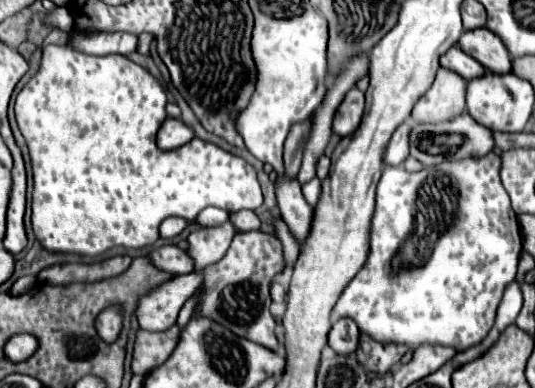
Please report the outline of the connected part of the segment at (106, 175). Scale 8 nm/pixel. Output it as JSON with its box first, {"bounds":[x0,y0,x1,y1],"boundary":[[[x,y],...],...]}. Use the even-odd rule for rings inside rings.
{"bounds":[16,45,262,255],"boundary":[[[46,45],[42,49],[42,65],[40,71],[28,81],[28,85],[18,93],[16,97],[16,121],[18,127],[26,139],[26,145],[30,149],[30,159],[32,159],[32,171],[34,171],[34,193],[32,193],[32,229],[40,245],[50,251],[50,253],[76,253],[76,255],[102,255],[112,247],[126,247],[126,249],[142,249],[152,245],[158,239],[158,225],[168,219],[168,217],[182,217],[188,223],[196,223],[198,213],[208,207],[220,207],[226,209],[228,213],[236,213],[242,209],[258,209],[262,205],[262,189],[256,179],[256,171],[252,165],[248,165],[242,157],[236,157],[212,143],[206,143],[202,139],[186,143],[182,149],[176,151],[160,151],[156,147],[156,133],[164,119],[168,117],[166,113],[168,97],[160,81],[144,67],[138,63],[130,61],[124,55],[104,55],[104,57],[94,57],[86,55],[82,51],[76,51],[68,45]]]}

